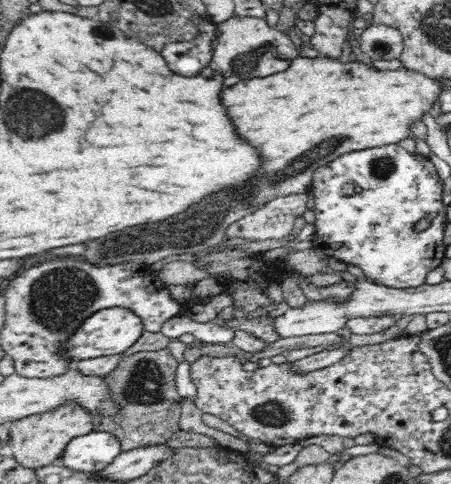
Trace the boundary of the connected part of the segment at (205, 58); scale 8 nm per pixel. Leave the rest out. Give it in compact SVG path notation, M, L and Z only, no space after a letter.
M205 19L197 25L197 34L191 40L171 41L162 48L162 56L169 68L181 76L200 74L205 66L212 66L213 44L217 25Z

